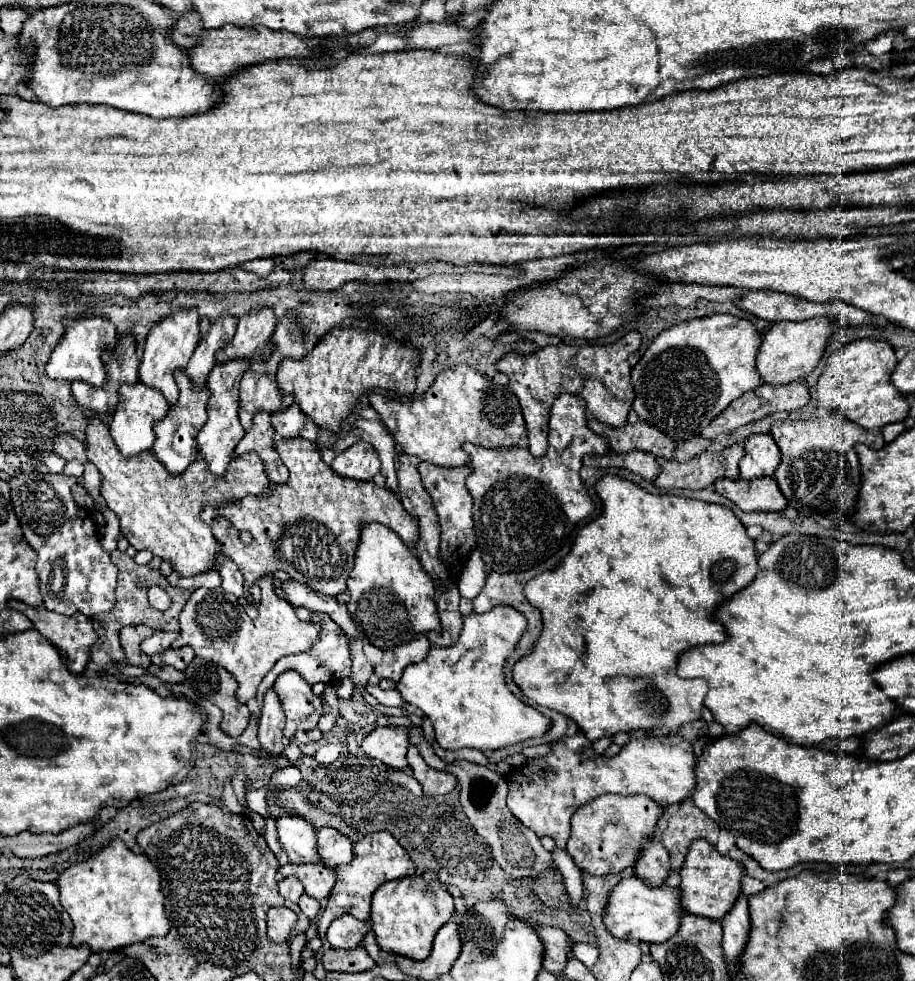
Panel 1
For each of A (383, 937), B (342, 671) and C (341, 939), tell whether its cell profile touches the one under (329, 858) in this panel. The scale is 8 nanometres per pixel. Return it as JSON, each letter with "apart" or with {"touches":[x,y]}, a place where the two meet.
{"A":"apart","B":"apart","C":"apart"}

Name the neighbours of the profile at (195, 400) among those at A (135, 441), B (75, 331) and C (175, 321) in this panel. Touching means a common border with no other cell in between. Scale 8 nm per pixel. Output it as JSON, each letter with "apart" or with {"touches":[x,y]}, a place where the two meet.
{"A":{"touches":[155,424]},"B":"apart","C":{"touches":[177,385]}}

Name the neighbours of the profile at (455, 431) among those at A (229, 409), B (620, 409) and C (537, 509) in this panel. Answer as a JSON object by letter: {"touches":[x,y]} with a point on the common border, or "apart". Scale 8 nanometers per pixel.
{"A":"apart","B":{"touches":[520,409]},"C":{"touches":[484,446]}}

